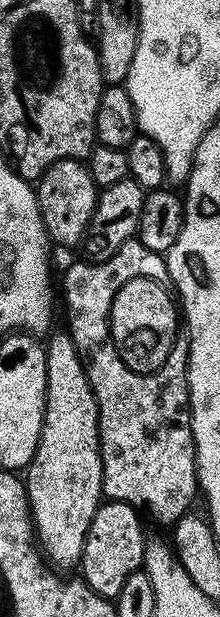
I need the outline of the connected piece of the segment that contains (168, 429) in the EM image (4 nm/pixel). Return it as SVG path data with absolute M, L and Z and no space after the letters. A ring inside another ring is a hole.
M133 237L118 246L105 261L82 261L73 263L63 274L63 294L67 297L65 324L68 333L73 336L73 344L77 344L77 352L85 364L89 384L93 384L93 392L97 396L99 447L103 453L103 493L112 502L128 502L148 519L151 517L167 528L174 527L175 523L187 517L192 509L191 501L197 498L199 490L199 472L195 469L195 441L191 427L191 389L187 379L189 348L186 341L178 340L173 344L161 369L151 374L138 374L122 363L112 342L109 326L112 300L125 282L135 277L149 277L162 284L170 281L166 257L145 248L138 237Z

